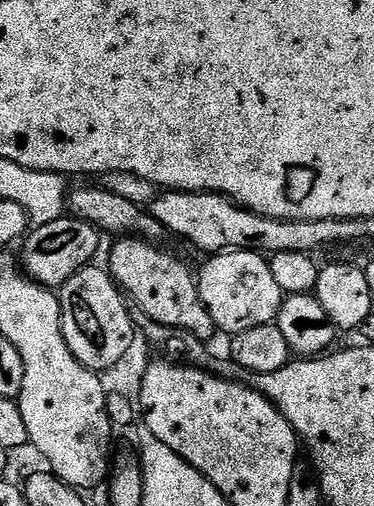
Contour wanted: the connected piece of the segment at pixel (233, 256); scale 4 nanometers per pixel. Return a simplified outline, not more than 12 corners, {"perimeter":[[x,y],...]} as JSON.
{"perimeter":[[253,250],[215,254],[197,275],[226,336],[271,325],[284,295]]}

